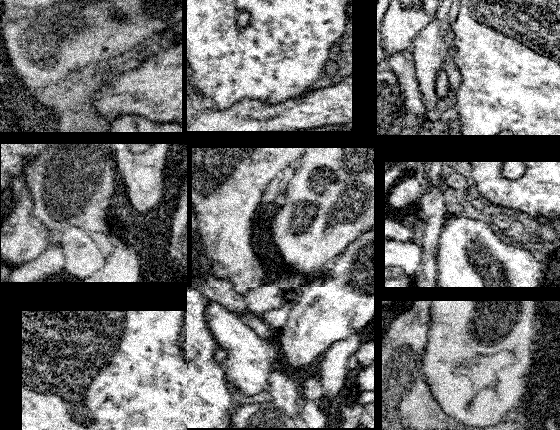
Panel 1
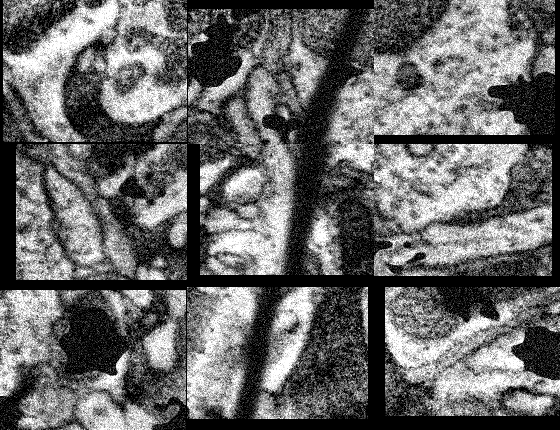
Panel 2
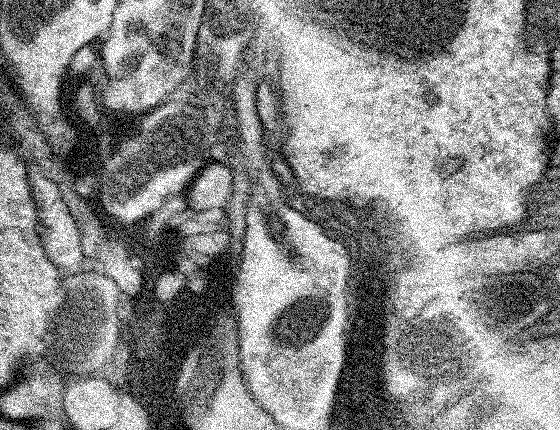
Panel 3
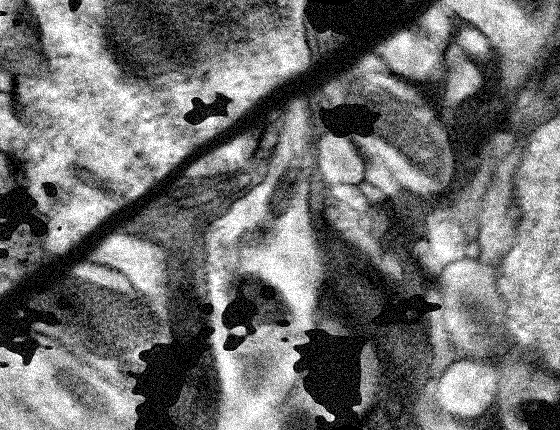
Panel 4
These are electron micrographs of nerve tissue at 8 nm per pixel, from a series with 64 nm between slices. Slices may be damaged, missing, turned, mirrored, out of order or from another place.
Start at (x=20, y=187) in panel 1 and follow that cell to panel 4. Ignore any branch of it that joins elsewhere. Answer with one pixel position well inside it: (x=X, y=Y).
(x=518, y=383)

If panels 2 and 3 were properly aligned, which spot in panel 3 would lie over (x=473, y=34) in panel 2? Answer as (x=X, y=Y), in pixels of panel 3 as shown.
(x=491, y=53)

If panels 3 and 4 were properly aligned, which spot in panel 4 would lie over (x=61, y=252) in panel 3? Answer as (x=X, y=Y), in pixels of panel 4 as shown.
(x=499, y=238)

